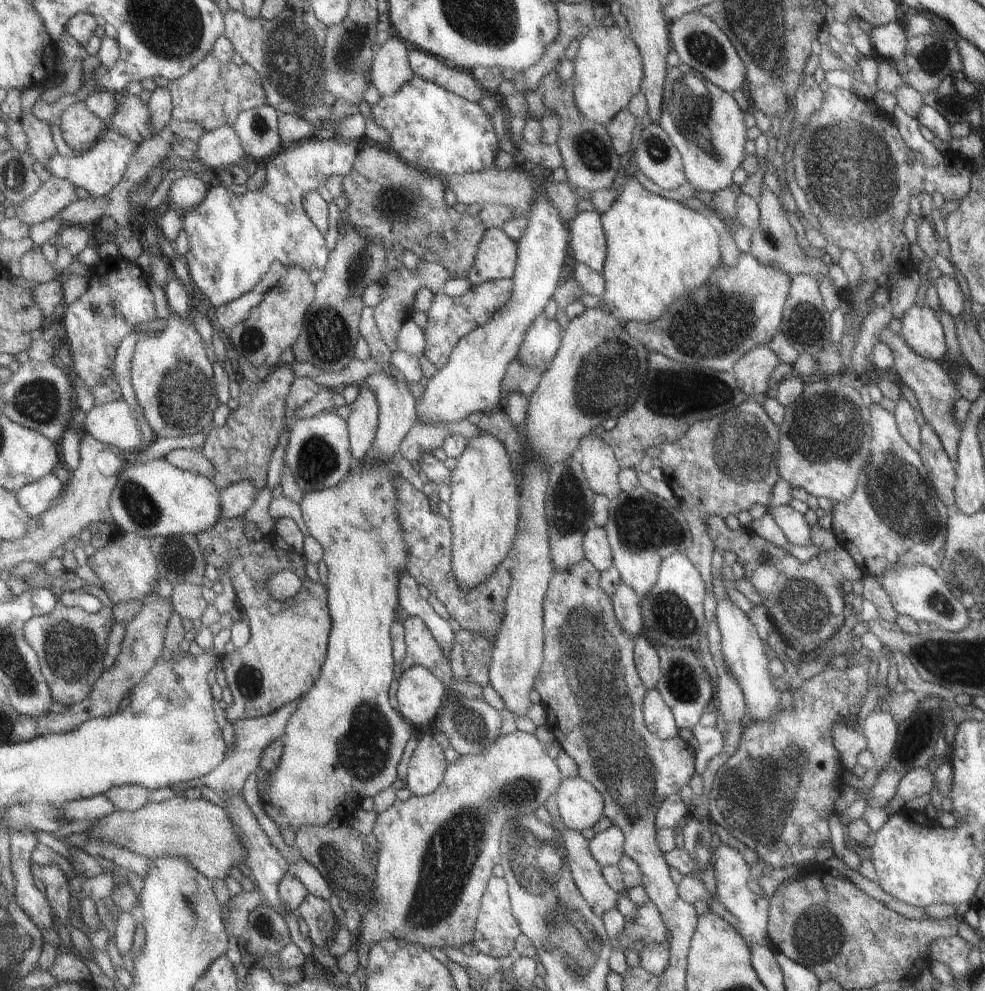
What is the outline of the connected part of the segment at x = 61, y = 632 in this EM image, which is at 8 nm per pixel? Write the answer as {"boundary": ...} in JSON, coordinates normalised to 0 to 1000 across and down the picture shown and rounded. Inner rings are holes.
{"boundary":[[[41,569],[27,583],[30,591],[51,593],[60,603],[59,614],[53,617],[53,620],[41,621],[27,628],[25,640],[28,648],[41,660],[45,682],[53,693],[57,708],[66,713],[82,709],[95,698],[97,689],[108,678],[106,666],[111,659],[115,658],[110,652],[110,644],[114,640],[116,630],[119,629],[116,624],[117,607],[106,592],[91,590],[87,585],[70,575],[63,577],[62,580],[49,579],[45,569]],[[77,595],[89,596],[99,601],[106,607],[106,614],[102,618],[91,619],[83,614],[67,612],[63,606],[65,599],[77,597]]]}

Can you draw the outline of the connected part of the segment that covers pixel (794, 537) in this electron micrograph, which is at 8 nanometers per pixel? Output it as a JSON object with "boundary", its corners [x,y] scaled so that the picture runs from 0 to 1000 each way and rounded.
{"boundary":[[[802,510],[784,511],[780,519],[786,523],[798,545],[806,551],[822,550],[822,530],[812,517],[804,514]]]}

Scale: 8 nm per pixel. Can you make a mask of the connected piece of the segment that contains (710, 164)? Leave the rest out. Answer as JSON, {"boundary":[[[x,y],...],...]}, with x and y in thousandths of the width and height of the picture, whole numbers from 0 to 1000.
{"boundary":[[[696,65],[678,68],[674,84],[673,110],[668,125],[678,134],[690,154],[694,176],[704,190],[725,194],[742,188],[743,176],[754,162],[758,131],[755,114],[743,95],[719,83]]]}

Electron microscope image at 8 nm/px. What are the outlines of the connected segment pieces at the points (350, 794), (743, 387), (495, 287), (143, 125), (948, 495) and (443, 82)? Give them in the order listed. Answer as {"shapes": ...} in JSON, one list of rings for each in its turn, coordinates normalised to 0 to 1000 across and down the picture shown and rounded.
{"shapes":[[[[398,464],[394,468],[382,468],[382,470],[372,472],[372,470],[368,470],[365,465],[364,469],[343,490],[311,497],[311,503],[306,509],[308,523],[312,532],[315,533],[316,539],[327,548],[331,555],[330,567],[334,573],[332,592],[334,593],[339,632],[335,645],[333,666],[327,675],[327,682],[321,688],[321,692],[313,700],[309,700],[305,704],[305,714],[298,718],[298,723],[296,723],[296,727],[290,736],[290,743],[287,745],[289,751],[288,763],[284,767],[284,773],[280,775],[280,779],[274,779],[274,783],[272,783],[269,790],[270,794],[264,796],[264,803],[266,803],[270,819],[286,836],[299,836],[303,840],[313,831],[315,834],[334,832],[341,823],[352,827],[361,818],[361,815],[365,814],[368,806],[376,803],[380,806],[386,799],[390,799],[404,787],[406,767],[408,767],[410,757],[412,757],[412,753],[416,751],[418,742],[420,742],[417,728],[412,726],[405,715],[398,712],[397,706],[398,691],[402,688],[400,674],[402,674],[402,669],[404,670],[401,663],[401,644],[398,642],[398,634],[405,627],[404,618],[408,614],[408,609],[406,609],[406,577],[412,575],[414,561],[416,561],[416,551],[414,551],[414,545],[410,543],[410,531],[408,531],[408,525],[406,525],[406,507],[404,507],[406,505],[406,482],[410,481],[404,476],[403,470],[404,468]]],[[[780,347],[760,353],[744,369],[749,392],[761,402],[778,396],[782,377],[790,367],[790,360]]],[[[520,280],[508,282],[507,284],[493,284],[489,287],[478,290],[471,298],[465,300],[456,299],[452,296],[445,296],[438,305],[438,310],[432,315],[435,327],[432,337],[435,339],[435,351],[431,358],[449,373],[458,364],[459,357],[474,337],[479,337],[485,329],[493,327],[497,321],[515,308],[520,301]]],[[[123,95],[122,109],[114,117],[110,128],[112,131],[126,135],[128,139],[134,139],[134,143],[145,144],[154,139],[154,125],[152,125],[151,104],[146,103],[142,96]]],[[[942,427],[935,432],[935,449],[931,455],[941,472],[943,484],[948,490],[950,498],[958,507],[958,511],[965,512],[970,509],[969,487],[971,486],[971,476],[952,439]]],[[[418,49],[415,58],[422,76],[427,77],[430,81],[442,83],[480,104],[487,104],[491,93],[489,93],[487,85],[479,79],[477,71],[459,69],[457,65],[449,63],[445,59],[446,57],[430,49]]]]}

